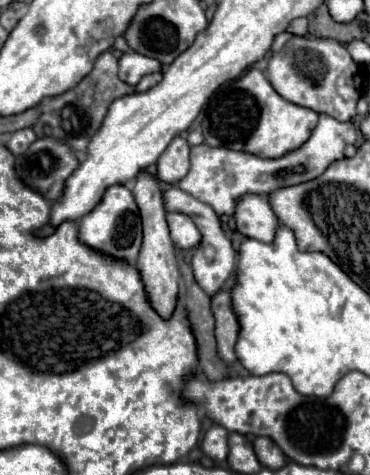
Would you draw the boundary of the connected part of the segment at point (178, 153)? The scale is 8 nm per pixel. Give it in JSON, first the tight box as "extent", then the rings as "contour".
{"extent":[158,136,190,184],"contour":[[[176,136],[170,146],[158,158],[158,180],[176,184],[182,176],[186,176],[190,168],[190,146],[182,136]]]}

